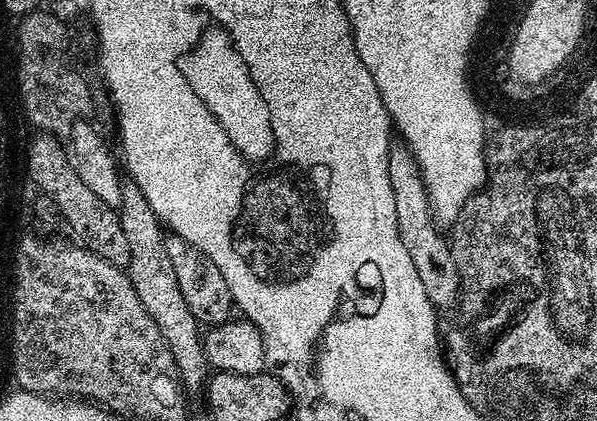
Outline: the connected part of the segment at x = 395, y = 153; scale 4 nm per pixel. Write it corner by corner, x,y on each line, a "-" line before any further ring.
389,149
388,152
388,175
390,184
394,188
394,208
396,209
396,219
398,220
398,232
406,252
410,252
410,261
414,264
415,271
418,272
418,280
422,280
422,288
428,293
428,299
437,308
457,304
460,297
460,277
455,268
454,256
449,239
439,234
437,223
432,217
432,209
428,203
428,193
424,187
424,175
416,167
415,158
411,157
407,149

